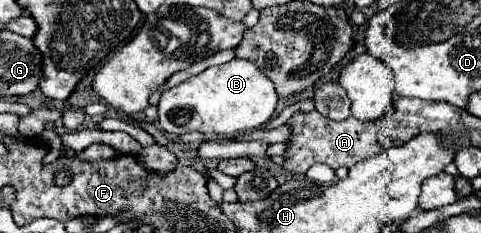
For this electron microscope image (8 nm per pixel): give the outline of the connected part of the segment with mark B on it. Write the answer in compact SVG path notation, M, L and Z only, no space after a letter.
M234 58L166 90L158 102L158 122L164 132L176 136L188 132L234 136L262 128L272 118L276 104L278 94L272 80L250 60Z

